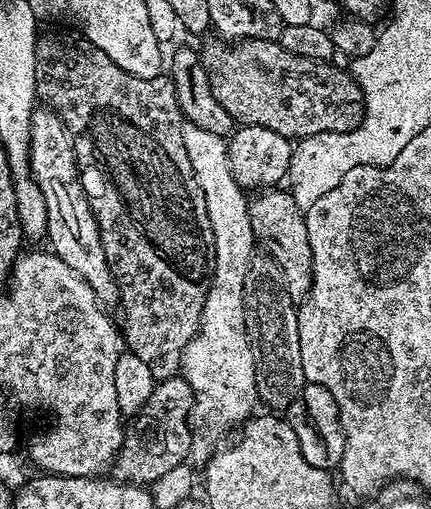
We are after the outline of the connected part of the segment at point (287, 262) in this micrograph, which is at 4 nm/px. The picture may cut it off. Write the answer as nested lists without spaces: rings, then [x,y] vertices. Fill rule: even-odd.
[[[273,187],[260,192],[248,202],[250,211],[250,227],[254,227],[254,235],[261,246],[264,245],[267,256],[276,262],[284,272],[284,289],[292,300],[299,303],[312,290],[312,256],[310,255],[310,235],[306,233],[305,210],[294,203],[291,192],[283,188]]]

